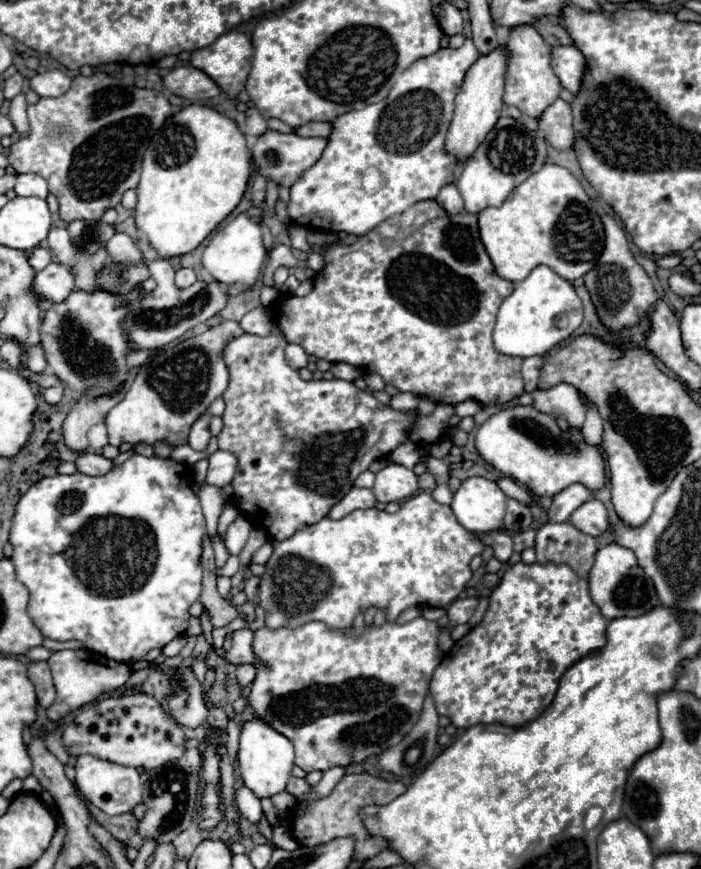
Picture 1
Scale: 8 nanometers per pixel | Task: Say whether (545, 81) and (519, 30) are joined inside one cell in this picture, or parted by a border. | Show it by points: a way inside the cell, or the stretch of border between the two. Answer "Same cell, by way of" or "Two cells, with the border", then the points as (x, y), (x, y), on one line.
Same cell, by way of (527, 43)

